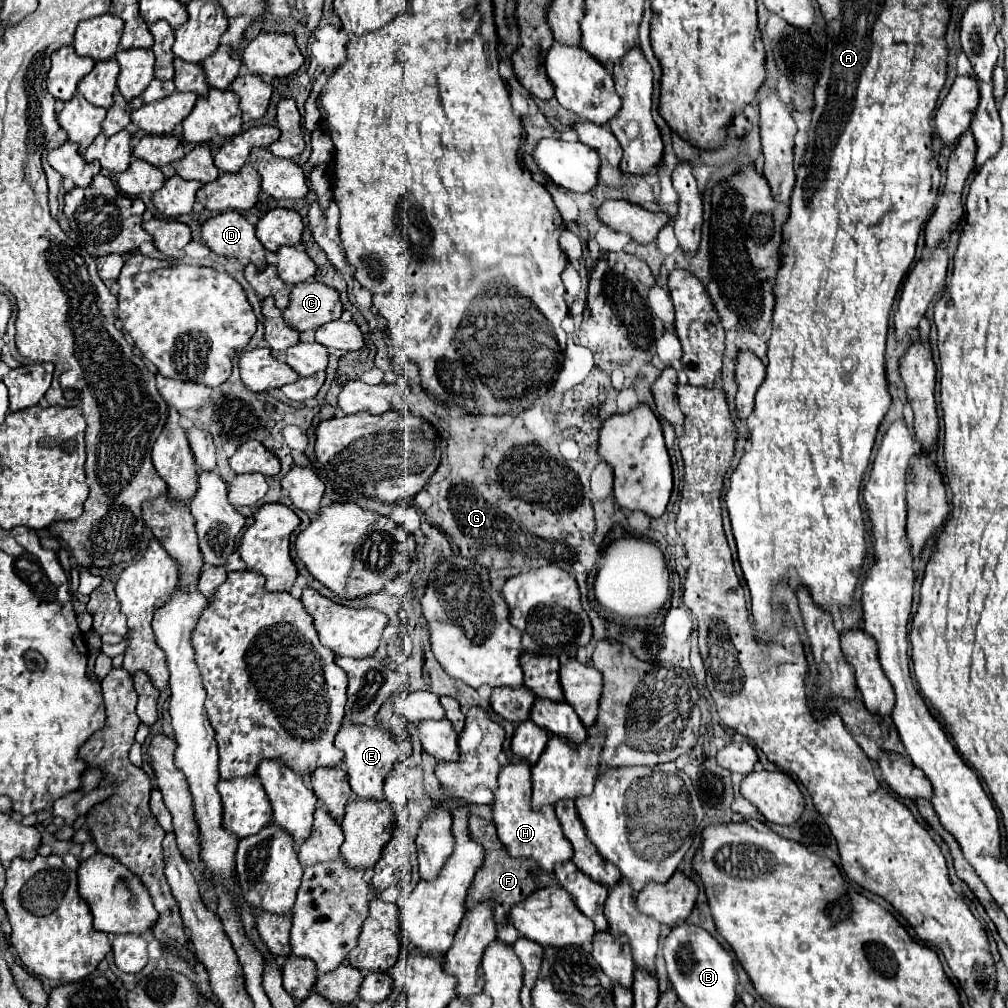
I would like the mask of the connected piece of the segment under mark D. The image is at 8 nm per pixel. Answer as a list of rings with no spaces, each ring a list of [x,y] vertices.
[[[237,211],[211,217],[201,227],[203,243],[221,257],[249,259],[257,269],[265,269],[265,249],[255,237],[255,227]]]

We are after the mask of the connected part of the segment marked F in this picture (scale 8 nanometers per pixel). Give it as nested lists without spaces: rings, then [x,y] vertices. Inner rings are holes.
[[[471,815],[469,817],[469,837],[485,849],[485,861],[477,869],[475,879],[473,879],[473,883],[467,891],[465,909],[473,909],[475,905],[479,905],[483,901],[489,901],[493,897],[493,919],[495,919],[495,925],[497,925],[497,941],[501,941],[505,945],[511,945],[511,941],[515,941],[515,937],[519,937],[519,933],[511,925],[509,909],[511,909],[513,903],[523,901],[531,891],[537,889],[537,883],[531,877],[531,869],[535,865],[531,865],[531,861],[515,861],[513,857],[507,857],[507,851],[503,849],[503,843],[497,839],[493,821],[485,821],[477,815]]]

